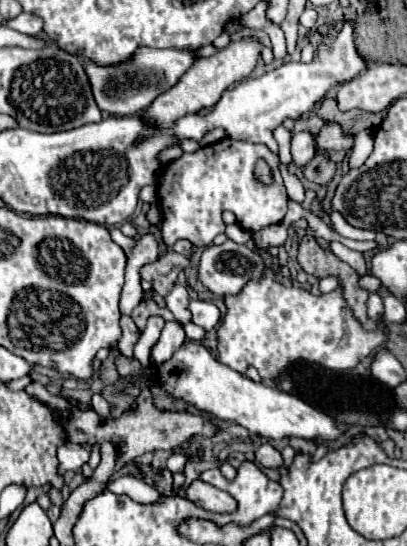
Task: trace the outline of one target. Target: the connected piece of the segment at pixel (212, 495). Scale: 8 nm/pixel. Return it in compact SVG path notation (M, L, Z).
M194 480L184 492L186 492L188 500L192 500L194 504L198 504L206 510L212 510L212 512L232 512L232 510L236 510L236 500L230 494L226 494L226 492L210 486L202 480Z

